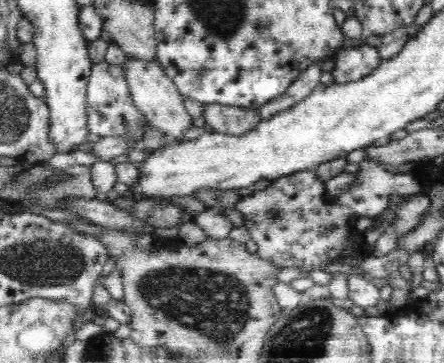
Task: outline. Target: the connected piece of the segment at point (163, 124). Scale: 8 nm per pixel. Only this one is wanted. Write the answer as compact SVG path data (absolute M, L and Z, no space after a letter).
M127 55L125 65L126 83L130 89L130 95L137 109L147 117L147 123L158 131L165 133L170 141L181 142L183 133L193 127L192 117L185 108L185 95L183 95L174 84L174 81L165 73L158 61L139 59Z

